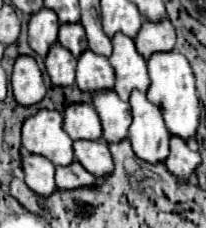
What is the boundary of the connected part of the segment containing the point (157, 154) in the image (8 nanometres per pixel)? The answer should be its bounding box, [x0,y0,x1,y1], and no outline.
[129,91,169,161]

